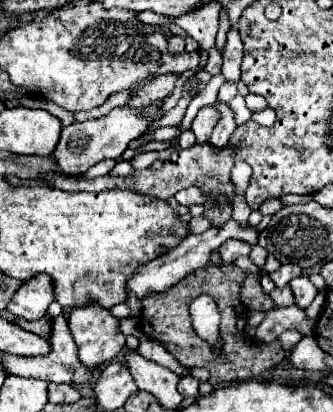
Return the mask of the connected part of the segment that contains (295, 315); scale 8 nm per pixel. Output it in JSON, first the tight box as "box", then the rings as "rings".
{"box":[256,306,314,342],"rings":[[[298,306],[288,308],[274,308],[266,314],[264,322],[256,328],[256,340],[258,342],[272,342],[276,340],[284,330],[298,330],[302,336],[314,336],[314,322],[308,320],[304,310]]]}

